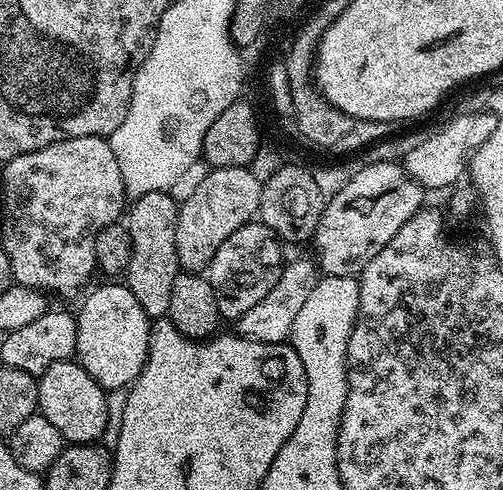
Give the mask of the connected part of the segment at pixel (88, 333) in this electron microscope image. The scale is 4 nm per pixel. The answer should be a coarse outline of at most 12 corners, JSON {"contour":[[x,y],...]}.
{"contour":[[124,283],[80,305],[75,360],[128,389],[148,358],[150,318]]}

